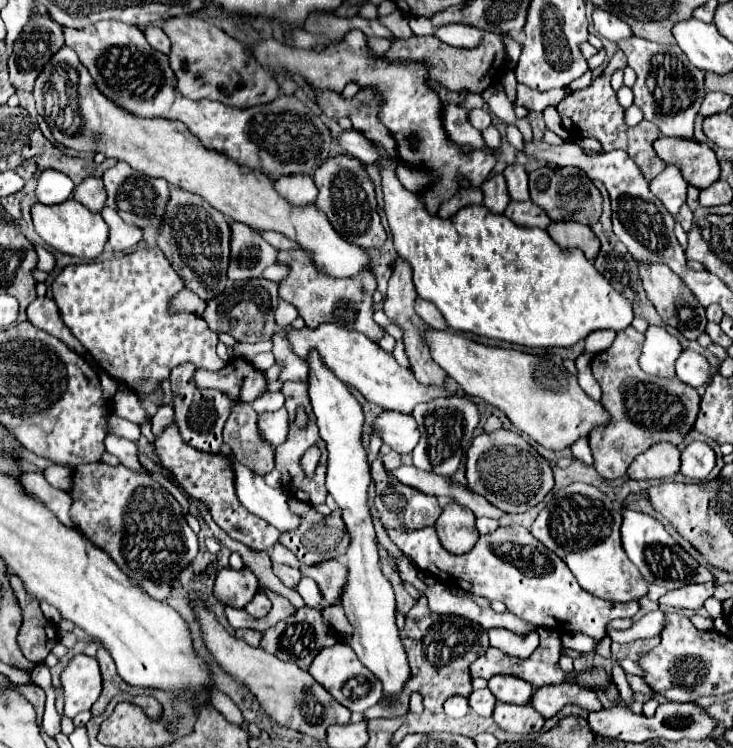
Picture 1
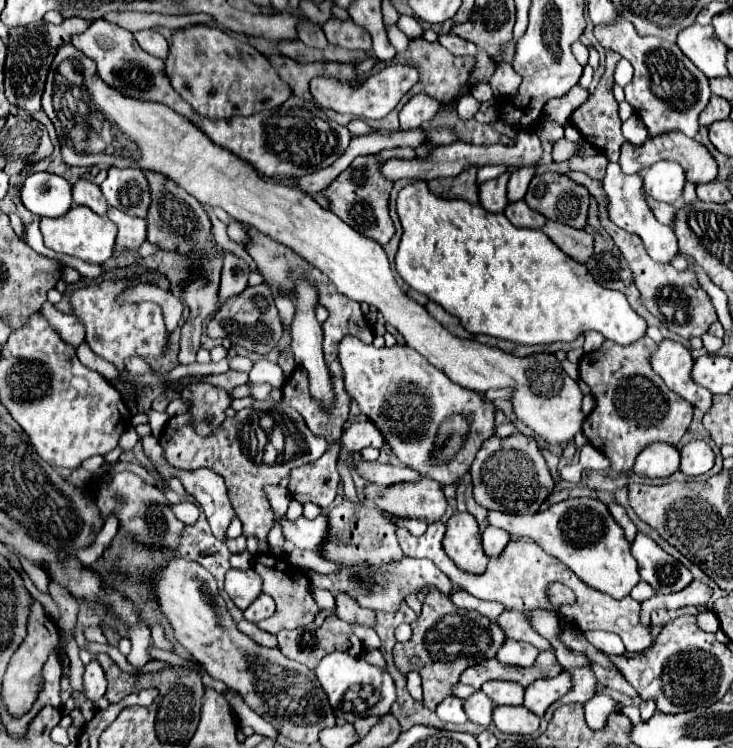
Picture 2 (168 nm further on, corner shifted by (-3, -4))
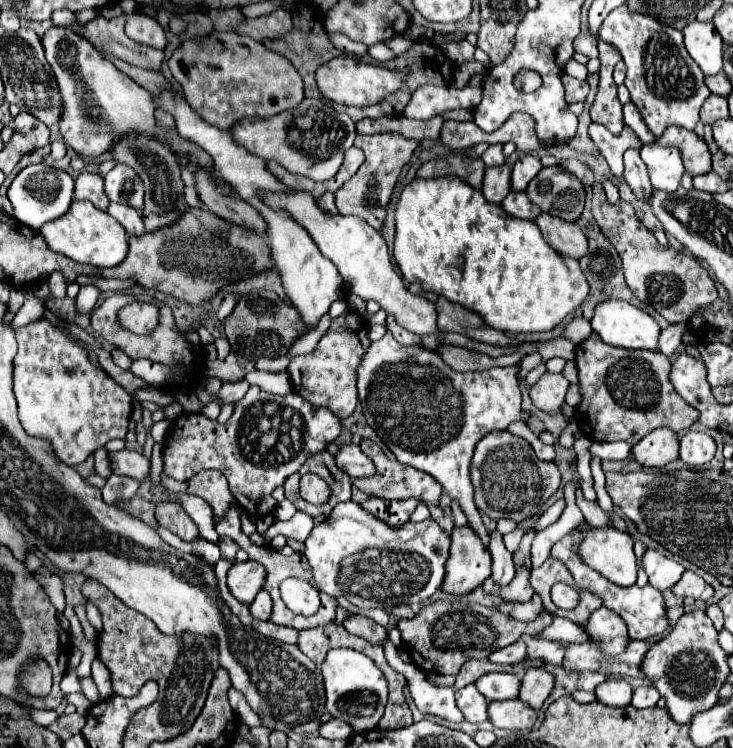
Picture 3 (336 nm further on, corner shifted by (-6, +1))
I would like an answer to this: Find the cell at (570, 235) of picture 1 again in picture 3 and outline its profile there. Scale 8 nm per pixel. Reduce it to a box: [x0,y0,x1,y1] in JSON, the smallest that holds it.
[537,214,587,258]

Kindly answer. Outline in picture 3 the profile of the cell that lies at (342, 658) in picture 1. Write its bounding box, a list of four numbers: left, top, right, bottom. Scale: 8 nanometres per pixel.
[323,648,387,732]

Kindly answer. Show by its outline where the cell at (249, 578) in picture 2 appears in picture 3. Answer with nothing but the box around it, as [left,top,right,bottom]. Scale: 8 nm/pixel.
[227,562,265,604]

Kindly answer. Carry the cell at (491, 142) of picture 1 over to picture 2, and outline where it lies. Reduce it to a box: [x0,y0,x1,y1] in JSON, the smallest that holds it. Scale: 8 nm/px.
[428,167,478,203]

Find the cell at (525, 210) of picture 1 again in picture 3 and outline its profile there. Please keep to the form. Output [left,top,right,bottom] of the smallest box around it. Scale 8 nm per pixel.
[501,192,541,220]

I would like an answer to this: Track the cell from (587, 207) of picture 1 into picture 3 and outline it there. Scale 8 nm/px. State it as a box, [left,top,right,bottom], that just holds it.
[527,166,585,222]

